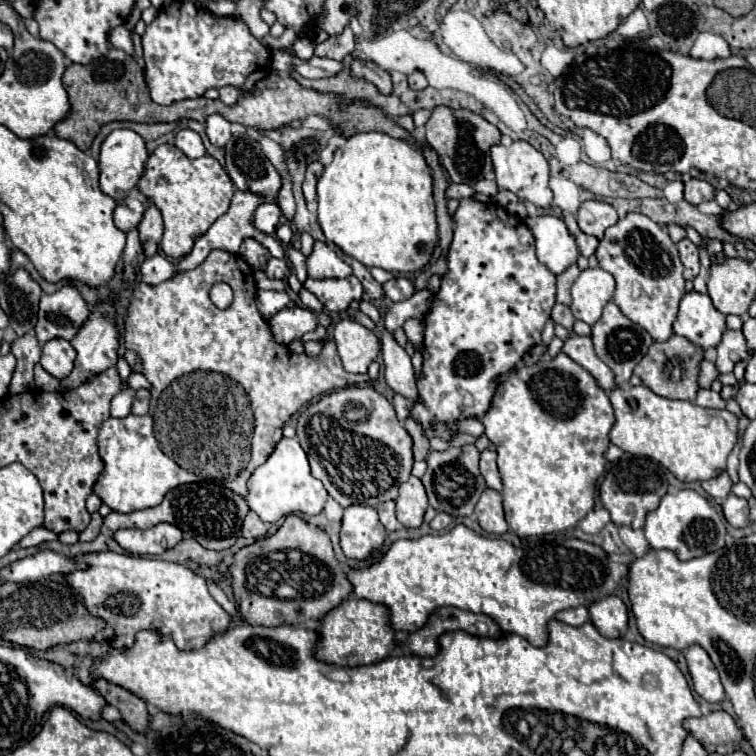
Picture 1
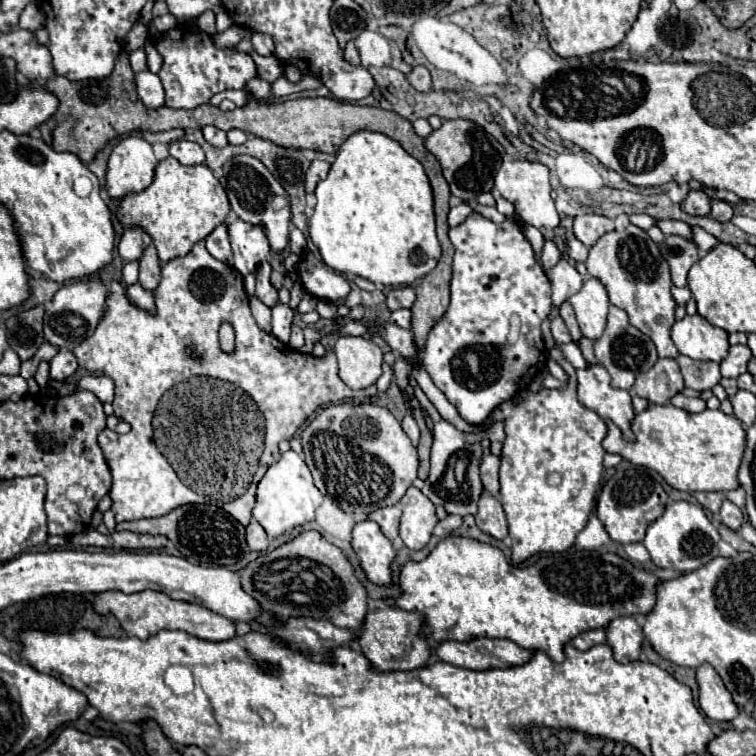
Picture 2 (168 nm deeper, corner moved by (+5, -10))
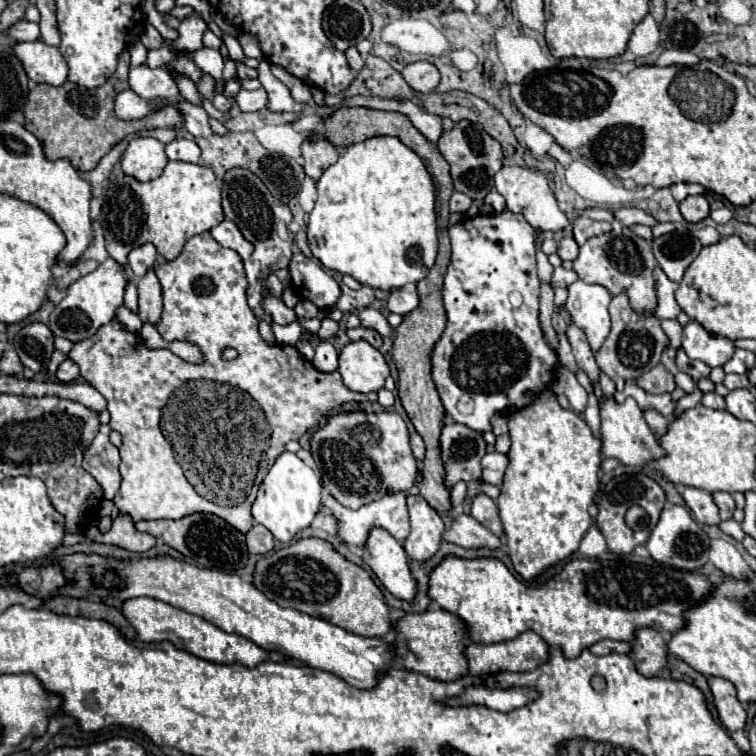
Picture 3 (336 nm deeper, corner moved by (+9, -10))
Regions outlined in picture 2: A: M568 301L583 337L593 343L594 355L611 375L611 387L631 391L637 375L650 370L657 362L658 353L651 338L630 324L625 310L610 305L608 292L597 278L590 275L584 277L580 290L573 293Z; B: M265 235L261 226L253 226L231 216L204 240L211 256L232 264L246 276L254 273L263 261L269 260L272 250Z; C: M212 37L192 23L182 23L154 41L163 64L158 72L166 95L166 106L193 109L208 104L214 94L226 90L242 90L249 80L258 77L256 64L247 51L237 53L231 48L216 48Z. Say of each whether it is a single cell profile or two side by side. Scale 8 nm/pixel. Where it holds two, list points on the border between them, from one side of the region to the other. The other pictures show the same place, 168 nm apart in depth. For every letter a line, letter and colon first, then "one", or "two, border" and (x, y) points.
A: two, border (610, 305), (607, 310), (606, 326), (602, 334), (593, 343)
B: two, border (226, 222), (232, 254), (231, 263)
C: one

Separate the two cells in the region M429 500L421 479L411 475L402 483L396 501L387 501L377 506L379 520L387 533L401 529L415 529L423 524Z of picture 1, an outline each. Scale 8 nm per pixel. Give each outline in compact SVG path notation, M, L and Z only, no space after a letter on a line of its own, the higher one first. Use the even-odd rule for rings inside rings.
M411 475L402 483L395 501L395 516L404 529L419 528L423 524L424 513L429 500L421 479Z
M387 501L386 503L379 504L376 509L379 514L379 520L387 533L401 531L404 528L400 521L396 519L395 501Z

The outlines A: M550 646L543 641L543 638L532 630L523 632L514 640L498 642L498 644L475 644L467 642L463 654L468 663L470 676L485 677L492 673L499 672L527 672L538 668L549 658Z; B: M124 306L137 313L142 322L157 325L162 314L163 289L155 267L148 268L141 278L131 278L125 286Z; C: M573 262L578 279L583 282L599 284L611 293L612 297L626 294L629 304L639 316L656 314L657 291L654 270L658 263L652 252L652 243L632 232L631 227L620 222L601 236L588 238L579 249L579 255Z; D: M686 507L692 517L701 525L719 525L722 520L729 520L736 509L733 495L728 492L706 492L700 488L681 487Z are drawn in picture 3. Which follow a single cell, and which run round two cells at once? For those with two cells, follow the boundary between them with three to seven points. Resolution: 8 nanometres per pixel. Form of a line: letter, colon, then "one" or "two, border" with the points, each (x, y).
A: one
B: two, border (135, 279), (137, 296), (137, 312)
C: one
D: two, border (712, 493), (712, 499), (718, 508), (721, 520)

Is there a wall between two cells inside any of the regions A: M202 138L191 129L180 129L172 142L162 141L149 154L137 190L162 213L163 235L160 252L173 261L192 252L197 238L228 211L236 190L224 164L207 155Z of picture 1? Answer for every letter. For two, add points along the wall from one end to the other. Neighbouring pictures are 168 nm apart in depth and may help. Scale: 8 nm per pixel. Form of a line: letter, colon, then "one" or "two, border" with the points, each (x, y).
A: two, border (172, 141), (189, 157), (206, 155)

